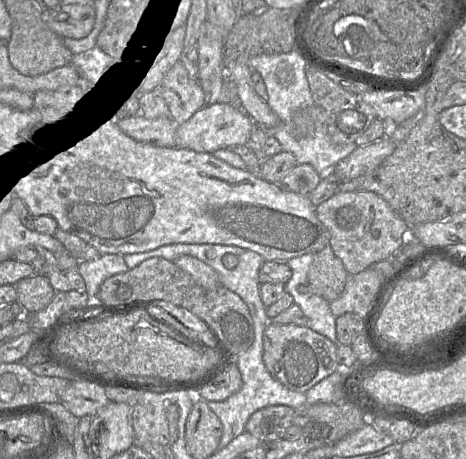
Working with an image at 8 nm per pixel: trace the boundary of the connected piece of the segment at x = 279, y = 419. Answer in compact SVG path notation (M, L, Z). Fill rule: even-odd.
M287 405L267 406L255 411L245 425L245 431L261 442L283 439L287 428L292 425L294 409Z

